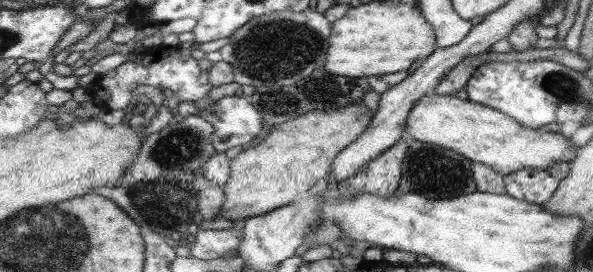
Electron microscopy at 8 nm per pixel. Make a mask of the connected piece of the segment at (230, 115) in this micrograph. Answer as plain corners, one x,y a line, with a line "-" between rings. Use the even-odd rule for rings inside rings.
236,94
215,101
215,105
203,109
199,116
213,124
216,130
213,135
213,144
218,152
223,153
225,150
235,148
235,146
243,146
243,144
251,142
253,138
259,136
263,125
262,118
249,102
248,98
245,96
237,97

